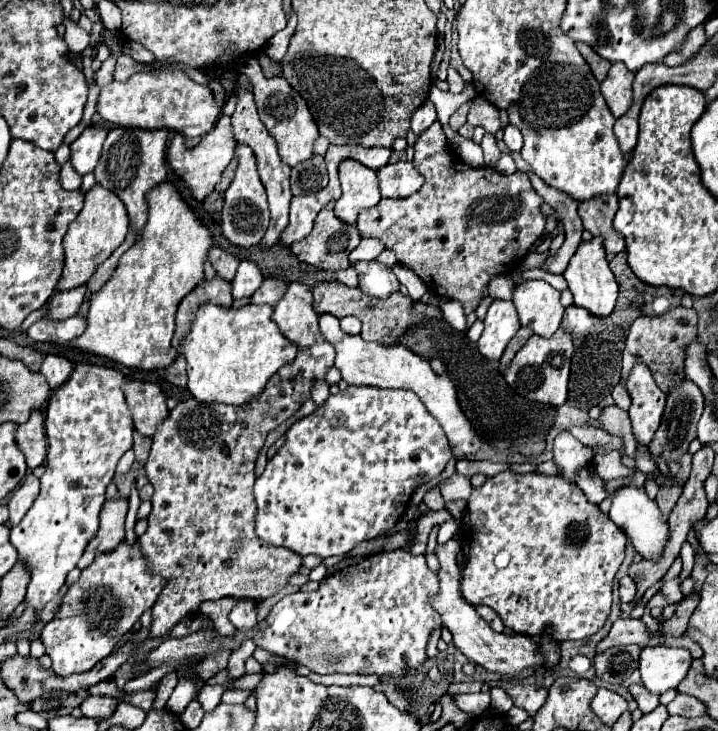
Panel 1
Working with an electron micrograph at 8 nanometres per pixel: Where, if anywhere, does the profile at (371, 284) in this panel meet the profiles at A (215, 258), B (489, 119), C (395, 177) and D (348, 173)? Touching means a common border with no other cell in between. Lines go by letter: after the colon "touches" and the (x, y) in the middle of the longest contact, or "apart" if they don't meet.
A: apart
B: apart
C: apart
D: apart

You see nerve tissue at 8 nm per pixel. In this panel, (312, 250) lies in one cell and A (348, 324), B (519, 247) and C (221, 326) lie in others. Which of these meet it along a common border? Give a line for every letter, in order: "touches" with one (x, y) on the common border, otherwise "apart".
A: apart
B: touches (359, 231)
C: apart

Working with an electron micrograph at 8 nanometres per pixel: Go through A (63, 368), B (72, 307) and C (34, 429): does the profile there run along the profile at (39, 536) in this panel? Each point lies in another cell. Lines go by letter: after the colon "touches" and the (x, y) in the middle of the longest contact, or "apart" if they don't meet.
A: touches (64, 381)
B: apart
C: touches (45, 435)

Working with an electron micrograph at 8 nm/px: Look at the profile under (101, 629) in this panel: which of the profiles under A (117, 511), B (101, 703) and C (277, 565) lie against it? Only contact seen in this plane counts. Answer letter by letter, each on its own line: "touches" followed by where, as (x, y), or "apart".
A: touches (102, 553)
B: apart
C: touches (152, 573)

